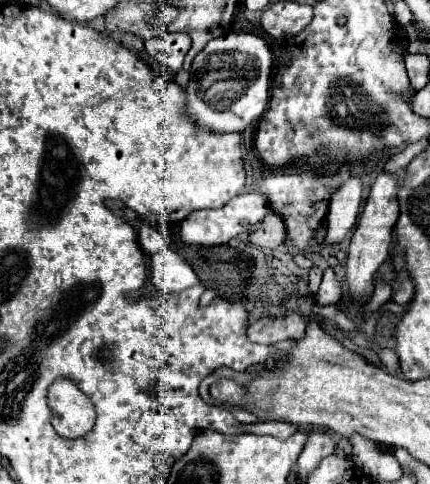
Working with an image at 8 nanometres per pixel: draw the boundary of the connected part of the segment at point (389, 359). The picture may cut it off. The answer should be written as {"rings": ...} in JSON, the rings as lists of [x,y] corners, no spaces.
{"rings":[[[391,349],[379,351],[379,357],[381,357],[381,361],[383,361],[383,365],[387,367],[389,373],[397,373],[399,363],[397,363],[397,355],[395,355],[395,351],[391,351]]]}

